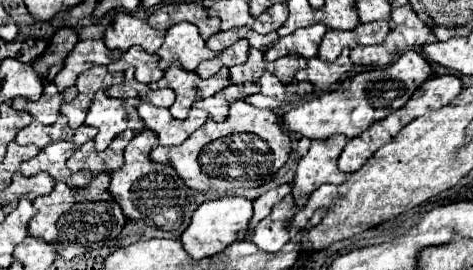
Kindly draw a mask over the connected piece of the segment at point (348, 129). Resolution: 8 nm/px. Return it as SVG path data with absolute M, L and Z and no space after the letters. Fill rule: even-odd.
M405 52L397 62L393 62L387 68L359 72L357 76L345 80L339 90L325 92L323 96L317 96L313 100L303 102L303 106L297 106L289 110L283 120L285 126L305 138L311 140L323 140L335 134L345 134L347 138L355 138L361 132L365 132L373 122L385 118L389 112L399 110L407 104L407 100L413 96L413 92L431 76L429 62L419 52Z

